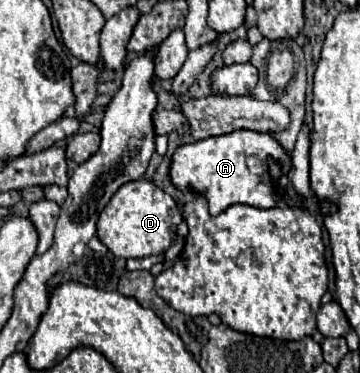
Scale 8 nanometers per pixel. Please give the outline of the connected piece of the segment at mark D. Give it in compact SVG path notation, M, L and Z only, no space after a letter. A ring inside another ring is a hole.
M136 179L122 185L98 219L100 241L118 257L142 259L148 255L162 255L172 245L172 229L182 223L176 201L156 187L152 181Z

